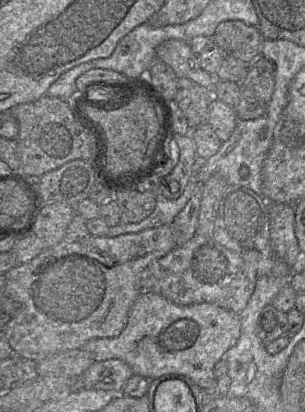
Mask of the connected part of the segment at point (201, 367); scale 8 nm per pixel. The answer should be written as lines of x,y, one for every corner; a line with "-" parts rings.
142,292
133,303
128,317
128,323
117,337
94,338
86,342
82,349
88,352
94,361
119,359
125,362
139,375
148,380
154,380
164,375
183,375
191,379
201,389
217,387
214,367
224,357
240,336
240,316
238,313
222,308
212,303
192,305
176,304
169,299
153,293

